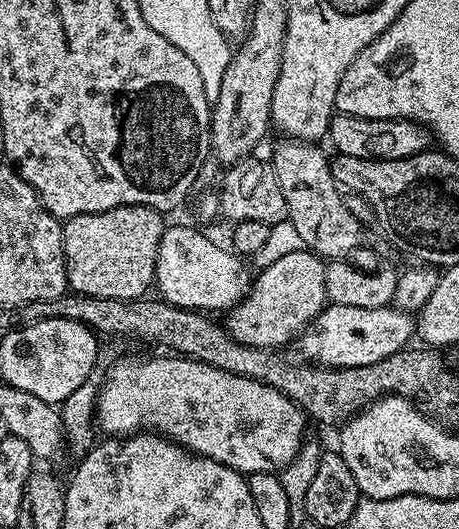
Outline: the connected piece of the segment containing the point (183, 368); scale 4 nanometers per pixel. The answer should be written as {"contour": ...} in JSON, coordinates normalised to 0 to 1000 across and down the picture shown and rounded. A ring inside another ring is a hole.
{"contour":[[[394,671],[322,675],[316,682],[261,682],[216,730],[209,752],[207,802],[244,830],[268,830],[290,819],[338,819],[427,858],[497,879],[534,898],[588,894],[619,887],[645,866],[667,832],[667,783],[614,739],[551,715],[521,713],[475,694]]]}

